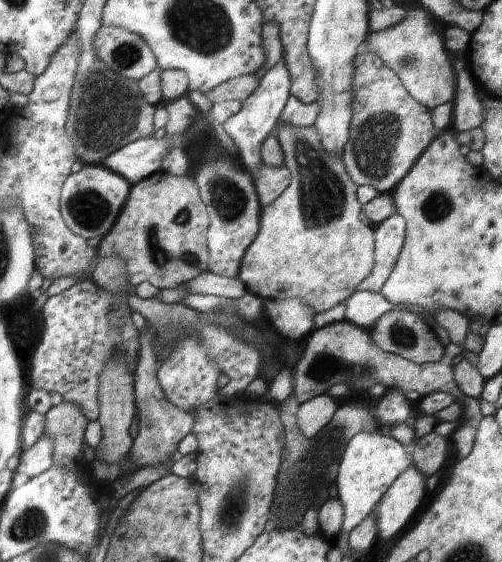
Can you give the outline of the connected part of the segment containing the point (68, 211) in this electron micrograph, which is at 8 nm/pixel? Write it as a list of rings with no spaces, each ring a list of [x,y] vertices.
[[[85,164],[79,172],[73,173],[64,186],[63,214],[68,225],[86,239],[105,238],[118,223],[131,196],[133,183],[115,169],[102,164]]]

